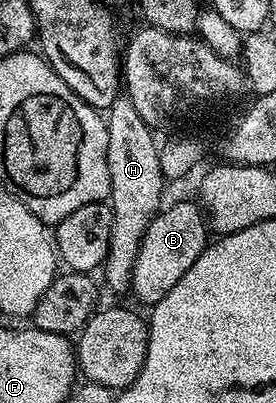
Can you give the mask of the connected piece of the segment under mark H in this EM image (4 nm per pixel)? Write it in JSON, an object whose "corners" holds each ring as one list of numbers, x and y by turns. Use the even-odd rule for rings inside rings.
{"corners":[[126,96,116,99,108,108,105,119,109,138,106,147,111,190,109,210,113,214,113,226,110,227,110,249,101,265,101,273,103,272,106,284,113,291,126,293,130,289,132,268,144,232,162,205,161,192,165,177,159,144,152,134,154,131,141,118,141,114,137,113,137,108,130,99]]}

